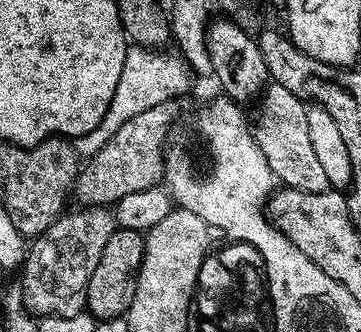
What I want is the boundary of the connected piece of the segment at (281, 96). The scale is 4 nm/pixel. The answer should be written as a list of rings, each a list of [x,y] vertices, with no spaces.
[[[275,84],[263,91],[263,98],[264,103],[256,114],[256,122],[254,118],[254,133],[258,148],[262,148],[262,156],[266,156],[266,164],[270,164],[274,176],[290,190],[322,192],[329,189],[326,172],[310,144],[305,99],[294,96],[294,92]]]

